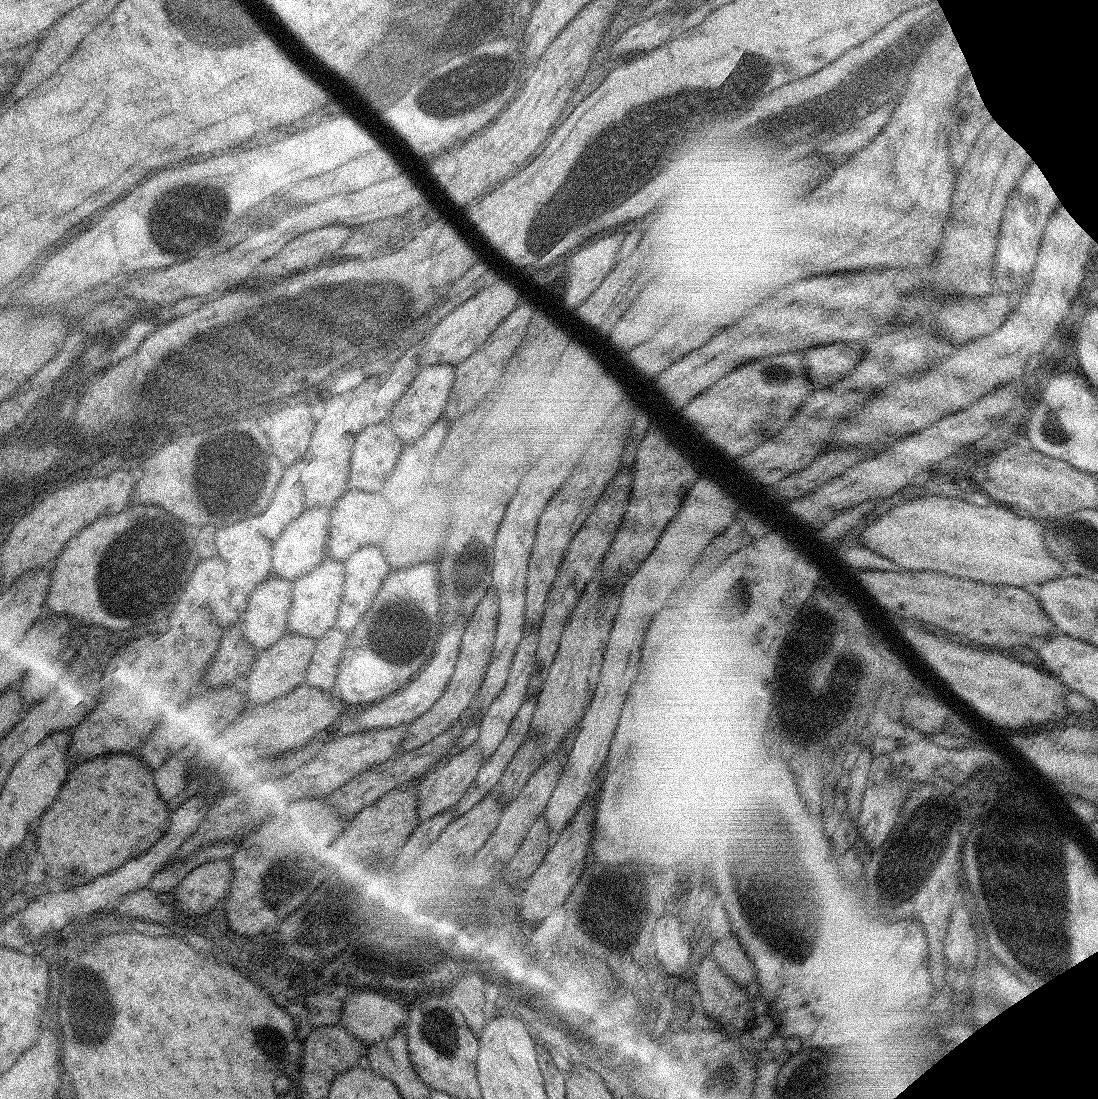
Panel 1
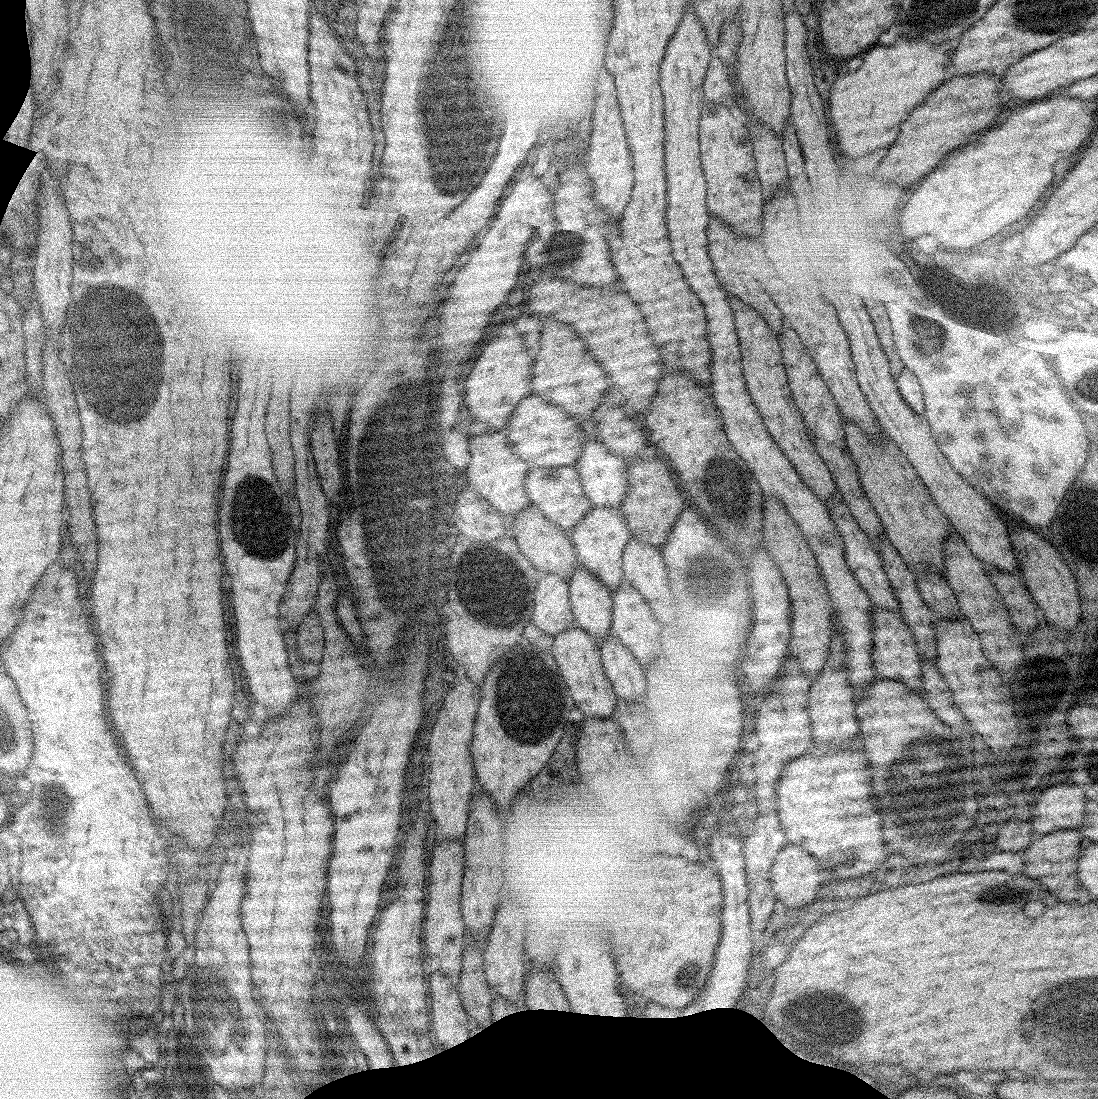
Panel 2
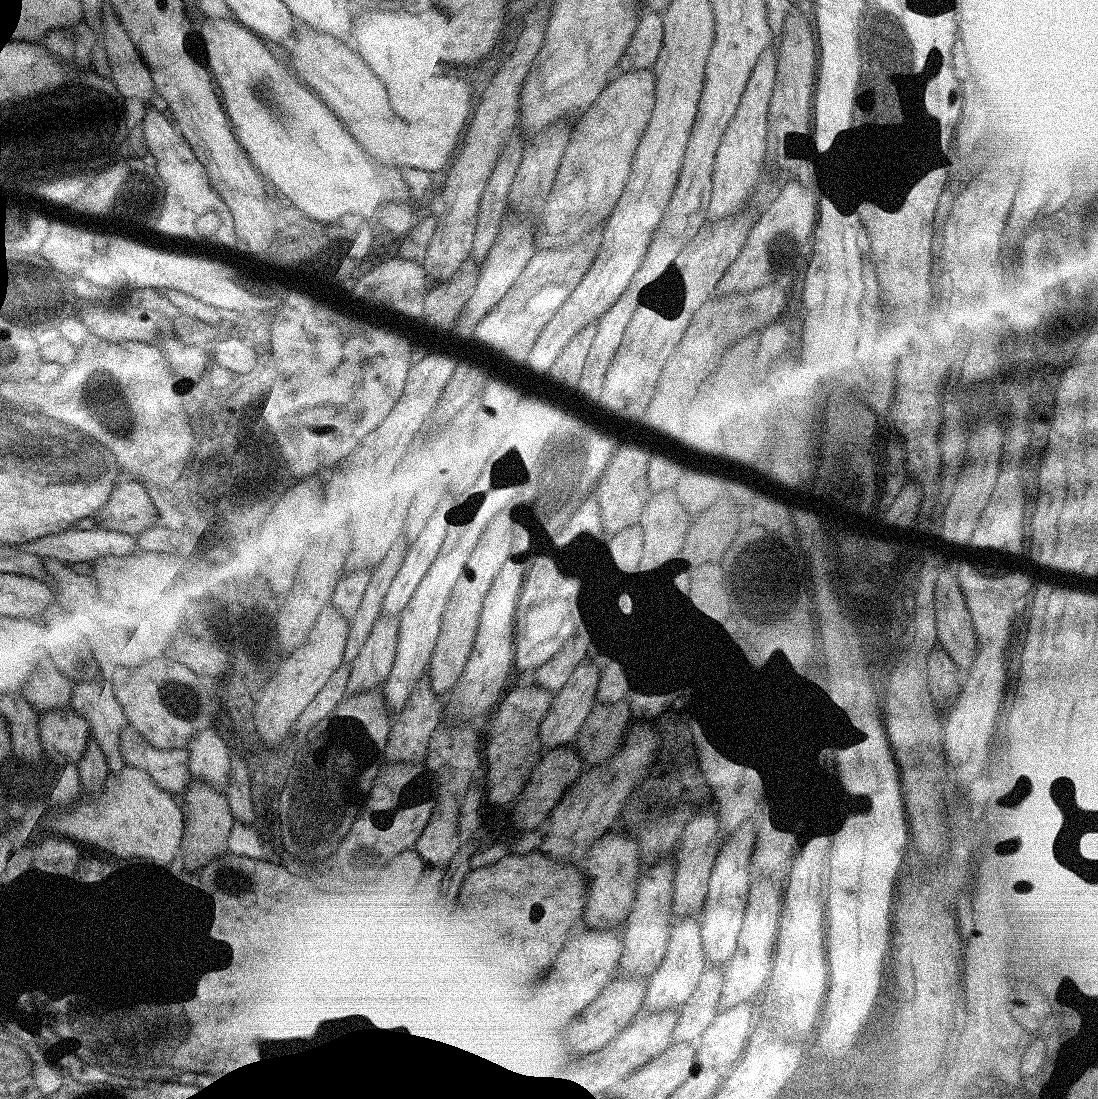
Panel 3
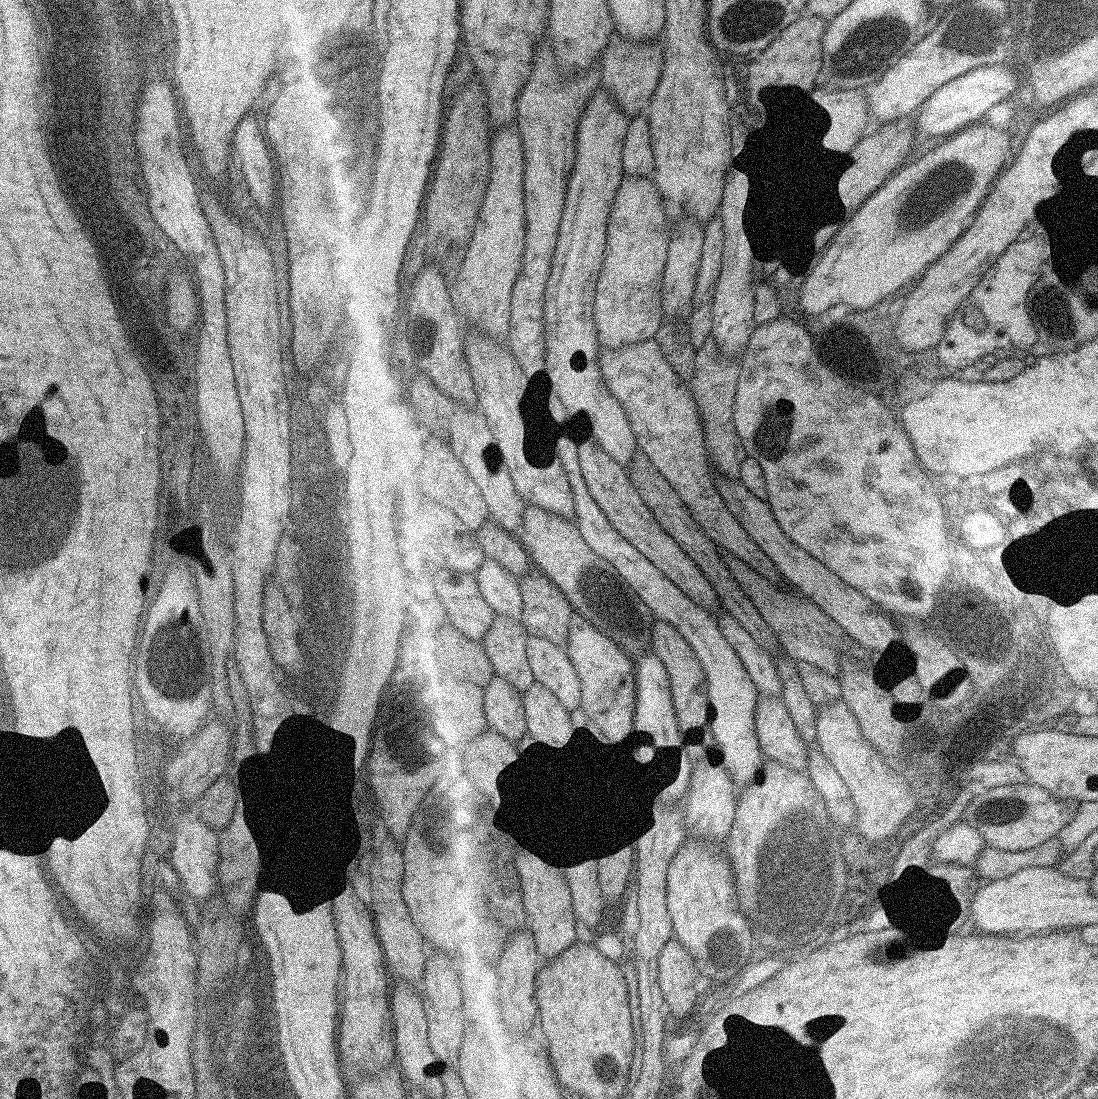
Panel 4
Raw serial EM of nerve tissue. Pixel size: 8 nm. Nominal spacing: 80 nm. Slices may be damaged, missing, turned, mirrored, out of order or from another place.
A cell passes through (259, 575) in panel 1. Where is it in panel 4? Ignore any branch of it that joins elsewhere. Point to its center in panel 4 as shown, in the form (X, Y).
(495, 763)

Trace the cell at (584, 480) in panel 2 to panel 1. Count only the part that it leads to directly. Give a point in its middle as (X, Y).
(414, 468)

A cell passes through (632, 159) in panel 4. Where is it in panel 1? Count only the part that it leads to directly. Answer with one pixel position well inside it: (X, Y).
(828, 361)

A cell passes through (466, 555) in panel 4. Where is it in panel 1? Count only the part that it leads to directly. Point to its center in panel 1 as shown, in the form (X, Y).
(427, 397)

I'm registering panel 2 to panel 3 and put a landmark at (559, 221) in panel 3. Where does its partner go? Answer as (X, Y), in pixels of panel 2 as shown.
(749, 225)

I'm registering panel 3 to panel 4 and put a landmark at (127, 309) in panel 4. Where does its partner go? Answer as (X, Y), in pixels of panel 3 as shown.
(1083, 299)

